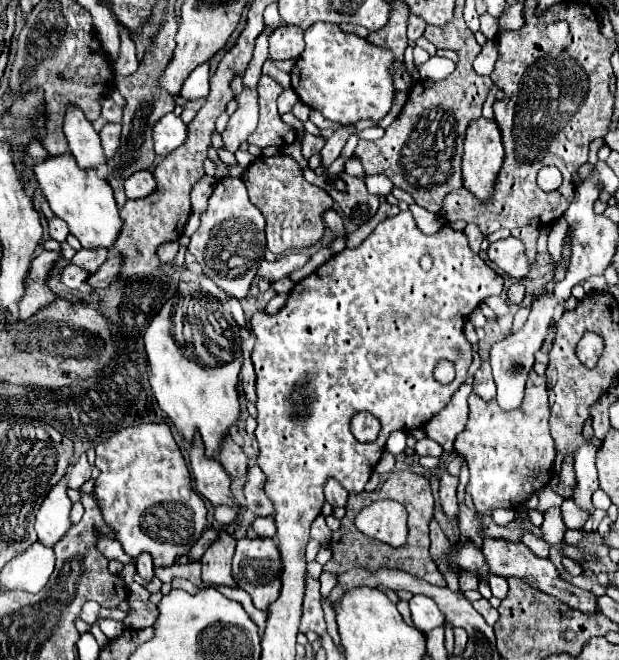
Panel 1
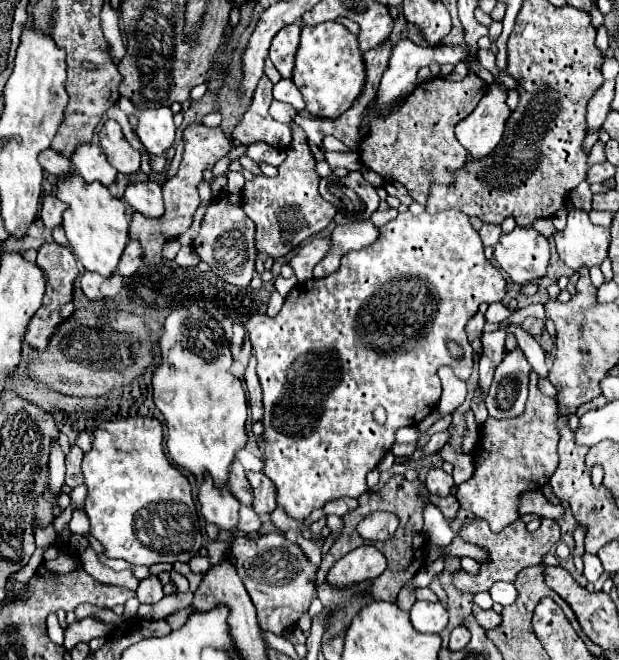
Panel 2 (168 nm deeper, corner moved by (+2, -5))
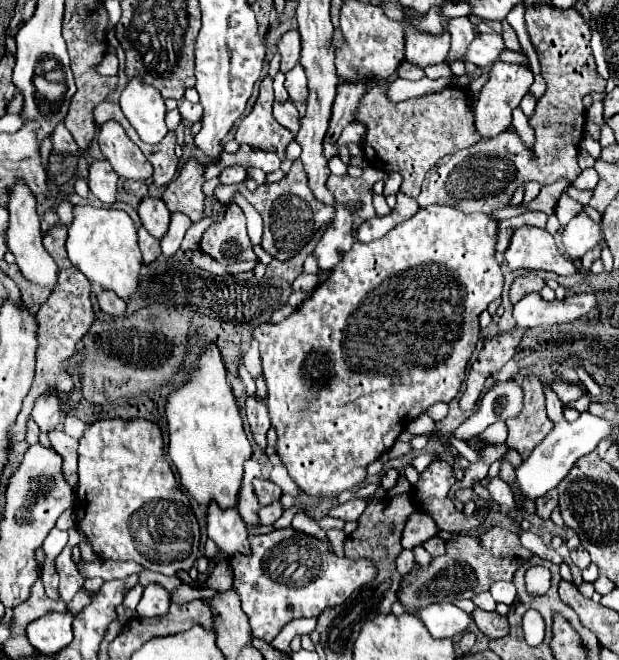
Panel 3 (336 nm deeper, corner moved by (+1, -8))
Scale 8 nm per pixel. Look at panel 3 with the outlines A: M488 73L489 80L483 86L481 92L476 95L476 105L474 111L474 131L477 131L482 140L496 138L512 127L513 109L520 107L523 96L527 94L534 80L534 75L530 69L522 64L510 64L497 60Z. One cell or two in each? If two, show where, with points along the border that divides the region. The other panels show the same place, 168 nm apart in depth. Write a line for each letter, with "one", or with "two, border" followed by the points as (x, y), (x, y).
A: one

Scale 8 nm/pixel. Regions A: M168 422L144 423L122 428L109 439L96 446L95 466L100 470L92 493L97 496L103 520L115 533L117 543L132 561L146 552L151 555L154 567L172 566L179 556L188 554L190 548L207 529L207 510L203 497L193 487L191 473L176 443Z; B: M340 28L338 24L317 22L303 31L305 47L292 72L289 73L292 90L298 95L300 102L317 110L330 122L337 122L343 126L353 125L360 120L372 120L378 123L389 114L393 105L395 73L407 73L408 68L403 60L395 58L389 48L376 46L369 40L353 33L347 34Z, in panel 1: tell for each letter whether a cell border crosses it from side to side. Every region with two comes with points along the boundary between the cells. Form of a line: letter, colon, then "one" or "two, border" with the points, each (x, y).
A: one
B: one

